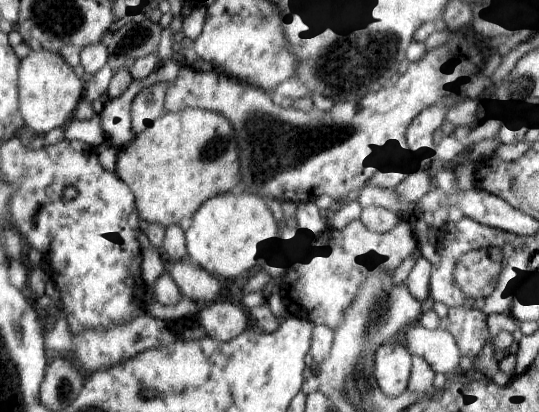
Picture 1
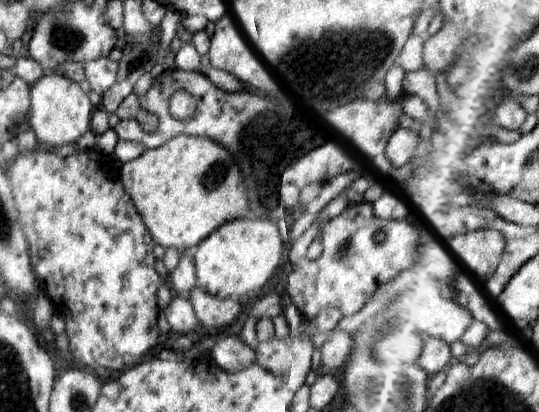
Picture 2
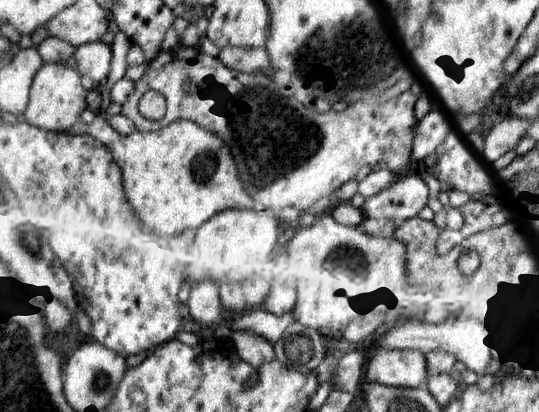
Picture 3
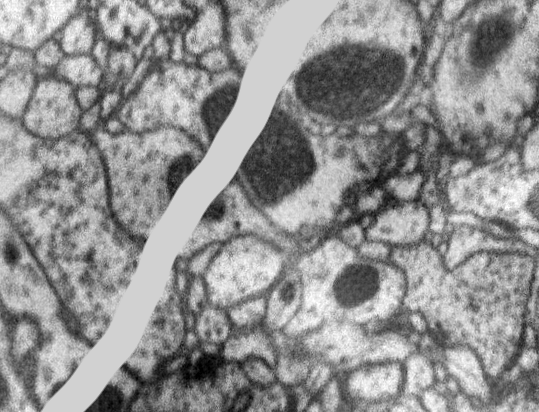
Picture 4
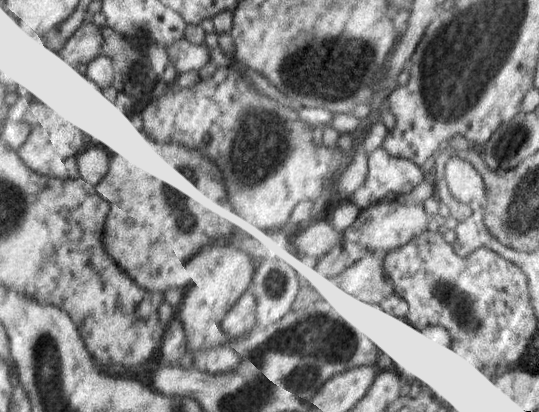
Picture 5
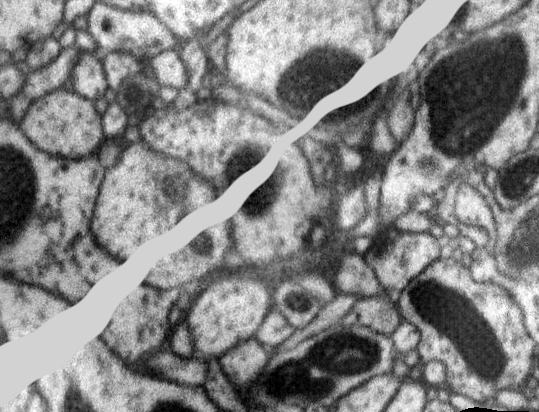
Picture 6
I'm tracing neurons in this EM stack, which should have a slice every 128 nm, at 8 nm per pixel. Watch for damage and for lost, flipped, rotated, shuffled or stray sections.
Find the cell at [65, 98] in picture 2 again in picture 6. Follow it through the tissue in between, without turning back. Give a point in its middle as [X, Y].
[66, 124]

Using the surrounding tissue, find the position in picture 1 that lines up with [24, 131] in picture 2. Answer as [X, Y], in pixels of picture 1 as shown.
[16, 117]

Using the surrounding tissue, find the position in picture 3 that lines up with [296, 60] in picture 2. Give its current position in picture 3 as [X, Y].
[324, 45]

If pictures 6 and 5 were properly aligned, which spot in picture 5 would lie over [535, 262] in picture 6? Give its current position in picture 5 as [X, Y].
[530, 240]

